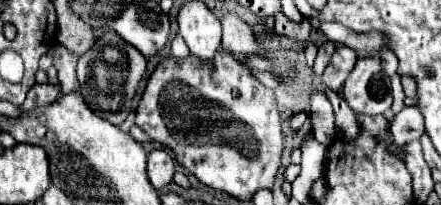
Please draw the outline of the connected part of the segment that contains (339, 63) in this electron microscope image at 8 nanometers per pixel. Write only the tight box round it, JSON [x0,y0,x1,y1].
[322,45,358,91]

